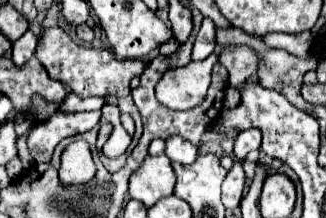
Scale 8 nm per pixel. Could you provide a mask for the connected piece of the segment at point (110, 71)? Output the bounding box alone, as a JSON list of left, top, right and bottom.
[36,28,144,172]

